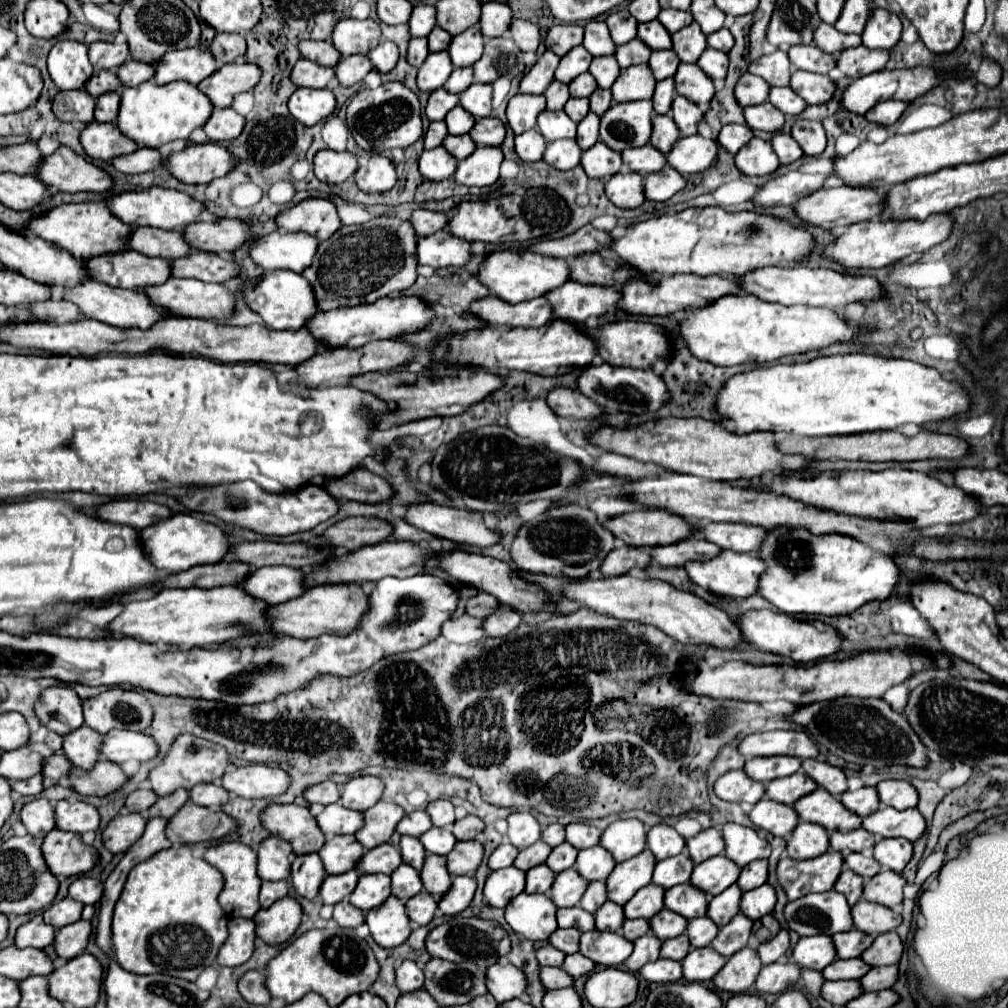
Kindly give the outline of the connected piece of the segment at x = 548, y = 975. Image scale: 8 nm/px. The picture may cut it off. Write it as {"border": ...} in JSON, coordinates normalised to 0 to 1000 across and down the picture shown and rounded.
{"border":[[[539,959],[537,973],[539,973],[539,977],[543,977],[543,981],[557,981],[557,979],[566,979],[570,971],[564,965],[561,965],[559,961]]]}

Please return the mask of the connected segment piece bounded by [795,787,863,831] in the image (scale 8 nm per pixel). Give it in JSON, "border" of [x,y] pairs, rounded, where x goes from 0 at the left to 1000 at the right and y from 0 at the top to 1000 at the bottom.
{"border":[[[814,781],[795,791],[795,795],[789,797],[789,805],[797,814],[813,816],[820,824],[846,824],[852,822],[856,814],[856,811],[842,805],[830,791]]]}

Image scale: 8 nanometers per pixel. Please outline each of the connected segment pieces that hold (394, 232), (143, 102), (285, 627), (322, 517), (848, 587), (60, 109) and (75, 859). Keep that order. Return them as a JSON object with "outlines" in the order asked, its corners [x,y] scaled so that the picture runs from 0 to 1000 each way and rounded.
{"outlines":[[[[374,215],[360,223],[338,225],[328,237],[316,241],[313,259],[301,275],[309,281],[318,309],[396,293],[414,277],[414,231],[408,219],[396,215]]],[[[144,80],[136,86],[122,88],[118,106],[118,128],[138,142],[138,146],[160,146],[174,138],[188,138],[189,130],[201,126],[211,112],[209,98],[186,80],[172,80],[166,84],[154,84]]],[[[324,578],[309,582],[297,596],[285,596],[267,604],[267,614],[273,628],[281,628],[293,634],[309,634],[322,628],[346,630],[358,622],[360,608],[366,602],[366,592],[354,578]]],[[[239,477],[233,481],[213,481],[213,485],[188,485],[180,497],[195,509],[213,511],[223,519],[245,523],[259,531],[289,531],[307,527],[334,511],[338,501],[336,495],[324,489],[320,477],[305,481],[305,485],[299,485],[293,493],[269,493],[269,489],[261,489],[261,485],[257,485],[251,477]]],[[[767,525],[763,527],[761,541],[753,549],[763,561],[763,568],[757,568],[753,588],[767,598],[773,606],[783,610],[842,610],[862,596],[878,596],[888,588],[888,582],[894,574],[894,564],[888,561],[882,549],[872,549],[860,541],[848,537],[846,533],[836,531],[816,531],[809,533],[797,525]]],[[[59,90],[53,100],[53,112],[66,122],[90,122],[94,98],[86,90]]],[[[53,822],[43,834],[43,848],[49,862],[59,870],[74,870],[86,866],[96,856],[96,844],[84,838],[80,828]]]]}

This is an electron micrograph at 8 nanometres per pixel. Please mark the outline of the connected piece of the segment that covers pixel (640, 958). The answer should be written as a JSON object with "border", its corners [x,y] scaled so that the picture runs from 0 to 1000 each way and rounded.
{"border":[[[638,928],[634,930],[630,936],[630,941],[626,945],[626,949],[620,953],[620,959],[626,963],[626,965],[634,965],[634,961],[644,955],[644,953],[652,953],[654,951],[654,941],[658,938],[658,934],[650,928]]]}

